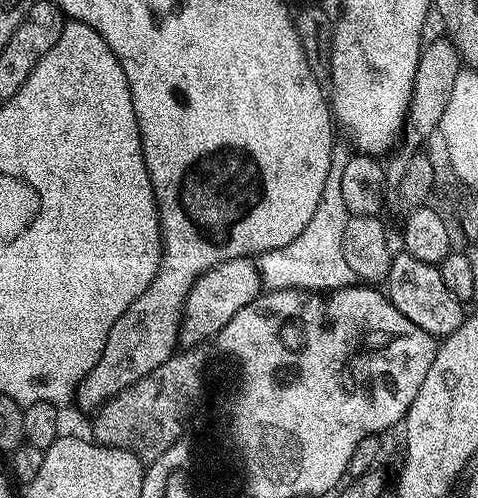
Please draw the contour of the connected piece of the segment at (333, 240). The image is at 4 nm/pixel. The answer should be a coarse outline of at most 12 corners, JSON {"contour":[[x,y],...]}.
{"contour":[[329,183],[289,245],[264,251],[272,291],[330,293],[356,282],[341,253],[349,213]]}

